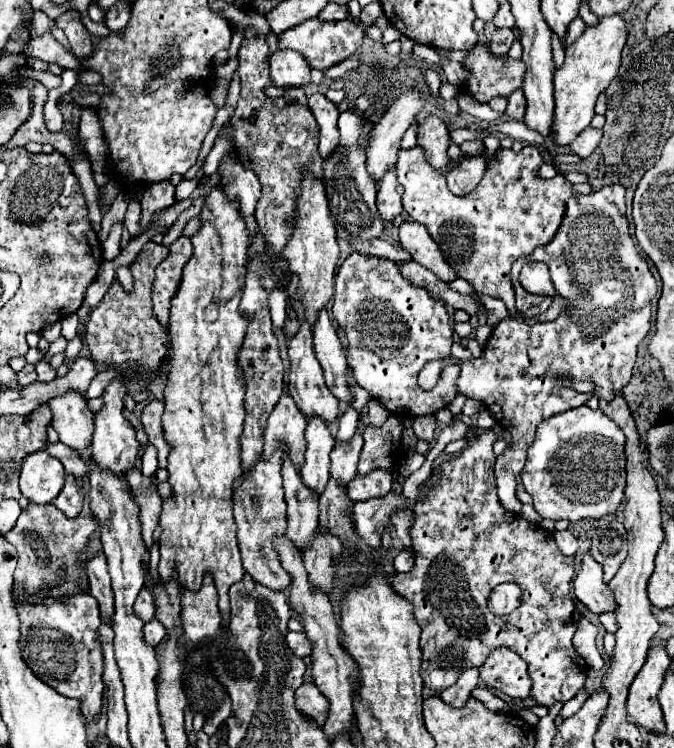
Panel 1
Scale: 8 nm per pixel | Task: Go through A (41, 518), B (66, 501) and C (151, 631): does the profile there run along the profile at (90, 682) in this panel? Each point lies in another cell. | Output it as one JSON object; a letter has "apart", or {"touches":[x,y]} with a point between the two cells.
{"A":{"touches":[62,596]},"B":"apart","C":"apart"}

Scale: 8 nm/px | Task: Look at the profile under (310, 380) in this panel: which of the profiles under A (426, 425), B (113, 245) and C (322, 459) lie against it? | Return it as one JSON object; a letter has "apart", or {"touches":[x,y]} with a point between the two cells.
{"A":"apart","B":"apart","C":{"touches":[319,418]}}

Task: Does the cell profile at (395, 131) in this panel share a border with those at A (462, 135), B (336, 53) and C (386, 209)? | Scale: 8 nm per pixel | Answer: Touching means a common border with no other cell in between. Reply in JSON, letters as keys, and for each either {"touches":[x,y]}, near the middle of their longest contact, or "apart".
{"A":"apart","B":"apart","C":{"touches":[384,175]}}

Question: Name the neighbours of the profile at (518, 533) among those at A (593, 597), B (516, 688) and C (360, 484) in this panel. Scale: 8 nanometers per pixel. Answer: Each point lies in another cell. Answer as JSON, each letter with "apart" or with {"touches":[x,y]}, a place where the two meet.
{"A":{"touches":[571,587]},"B":{"touches":[518,656]},"C":"apart"}

